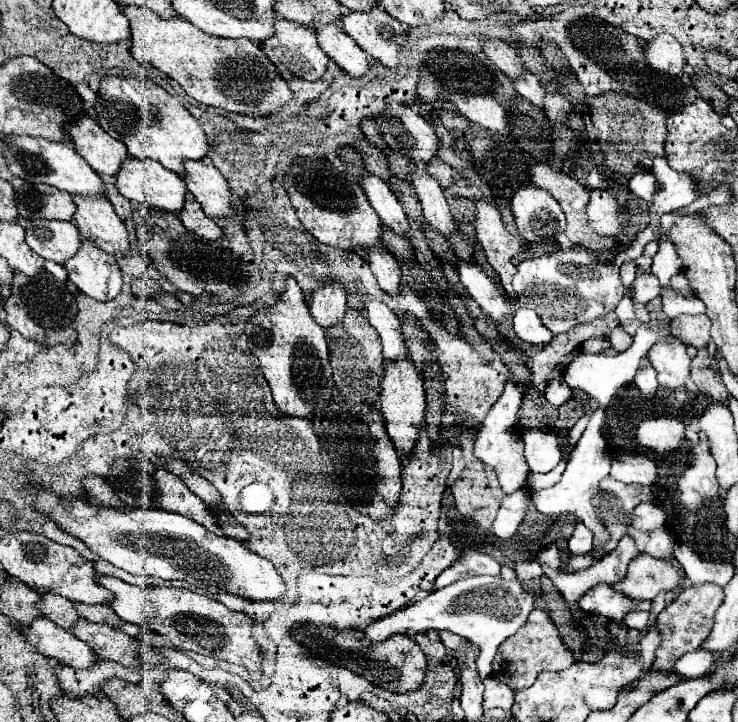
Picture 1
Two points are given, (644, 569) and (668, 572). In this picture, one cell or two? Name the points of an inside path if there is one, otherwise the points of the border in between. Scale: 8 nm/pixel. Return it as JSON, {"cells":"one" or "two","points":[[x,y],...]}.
{"cells":"one","points":[[656,568]]}

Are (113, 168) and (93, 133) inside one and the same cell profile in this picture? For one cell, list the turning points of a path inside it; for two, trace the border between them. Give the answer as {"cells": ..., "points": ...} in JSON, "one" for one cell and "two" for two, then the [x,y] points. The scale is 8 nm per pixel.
{"cells":"one","points":[[104,149]]}

